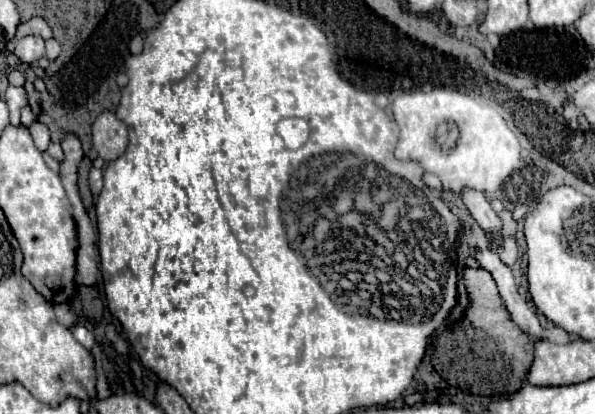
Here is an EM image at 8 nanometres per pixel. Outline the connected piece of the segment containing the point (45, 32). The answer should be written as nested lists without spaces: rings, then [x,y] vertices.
[[[36,17],[36,19],[30,19],[30,21],[26,21],[26,23],[22,23],[22,25],[18,27],[16,39],[26,37],[26,35],[38,35],[38,37],[42,37],[42,39],[50,39],[50,37],[52,37],[52,29],[48,27],[48,23],[46,23],[44,19]]]

